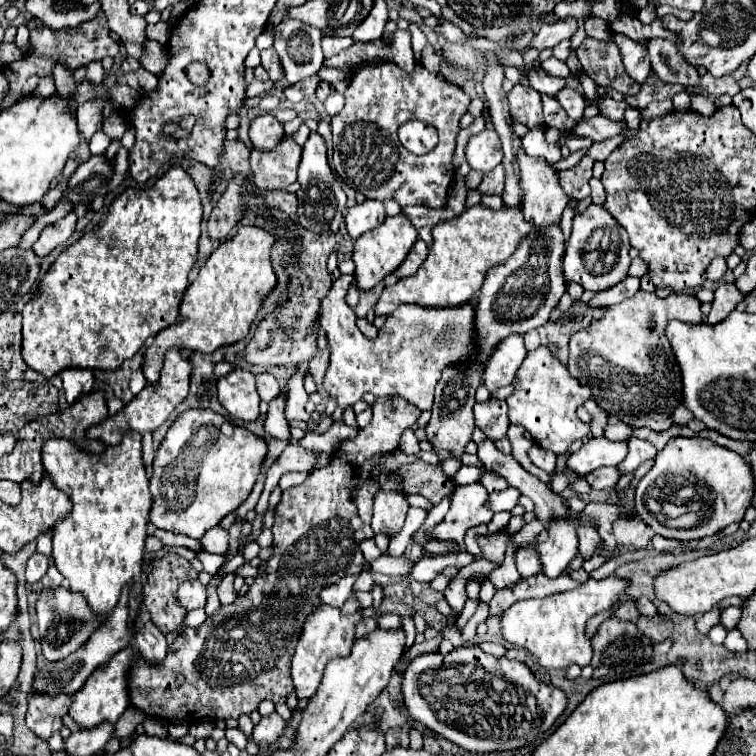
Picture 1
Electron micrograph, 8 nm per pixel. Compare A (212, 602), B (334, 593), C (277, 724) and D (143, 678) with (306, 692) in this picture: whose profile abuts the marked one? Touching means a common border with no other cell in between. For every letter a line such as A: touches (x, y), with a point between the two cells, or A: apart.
A: apart
B: touches (335, 606)
C: apart
D: touches (296, 647)

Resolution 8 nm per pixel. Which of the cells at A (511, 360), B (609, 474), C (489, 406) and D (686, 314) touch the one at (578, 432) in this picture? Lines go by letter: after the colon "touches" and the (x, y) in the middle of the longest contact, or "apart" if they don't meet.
A: touches (520, 366)
B: apart
C: touches (507, 412)
D: touches (578, 380)

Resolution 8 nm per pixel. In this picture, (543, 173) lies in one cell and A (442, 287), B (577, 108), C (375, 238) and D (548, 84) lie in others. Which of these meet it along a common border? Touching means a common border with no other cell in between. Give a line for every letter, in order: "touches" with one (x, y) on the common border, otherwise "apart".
A: touches (527, 220)
B: apart
C: apart
D: apart

